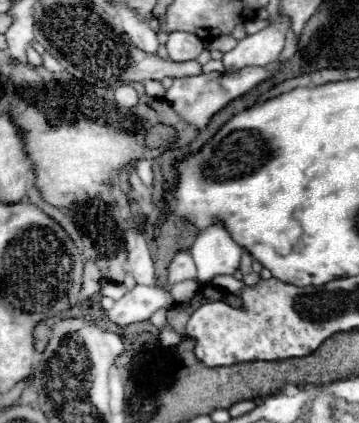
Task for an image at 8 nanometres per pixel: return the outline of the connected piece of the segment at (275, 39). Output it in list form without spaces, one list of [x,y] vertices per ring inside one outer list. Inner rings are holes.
[[[277,17],[273,25],[261,29],[255,35],[247,35],[237,43],[235,57],[223,57],[227,71],[239,71],[243,67],[265,67],[275,63],[285,47],[285,31],[289,27],[287,17]]]

